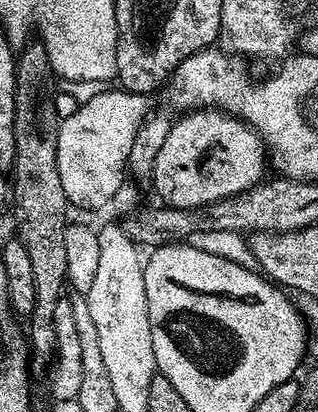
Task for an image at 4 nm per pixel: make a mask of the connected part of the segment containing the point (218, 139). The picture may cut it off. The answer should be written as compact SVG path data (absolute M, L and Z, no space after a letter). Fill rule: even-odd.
M198 108L182 113L178 122L174 121L169 127L167 132L167 140L163 140L163 148L159 148L159 154L155 156L154 174L152 189L157 190L157 194L162 203L166 206L174 206L175 208L181 208L183 210L194 210L197 206L206 206L211 204L215 200L223 200L224 198L230 198L236 194L242 194L244 190L249 190L252 186L256 186L258 182L262 181L266 177L265 166L267 170L267 151L264 146L261 145L261 137L257 135L256 130L250 128L246 122L242 122L240 118L227 114L223 110L216 108Z

